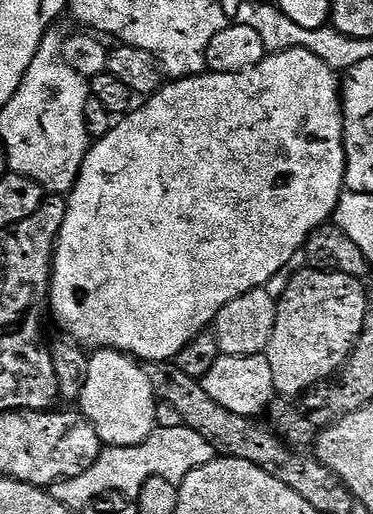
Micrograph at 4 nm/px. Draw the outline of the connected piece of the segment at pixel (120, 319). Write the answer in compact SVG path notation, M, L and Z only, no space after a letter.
M287 49L266 54L265 59L259 61L259 65L255 65L251 69L243 69L243 73L202 73L192 75L189 79L173 79L166 82L160 91L148 96L142 103L145 104L141 108L138 106L136 109L130 110L128 115L118 118L114 122L113 128L102 139L96 140L90 146L89 152L85 154L85 160L80 173L77 174L73 190L67 196L67 217L63 221L63 229L57 235L57 248L53 250L53 275L49 278L47 307L51 315L53 311L54 321L69 334L66 336L82 348L120 351L122 355L128 355L134 360L155 363L176 360L180 350L212 324L213 318L219 313L219 309L223 309L223 305L227 305L227 301L235 301L235 297L243 297L243 293L269 285L269 282L296 255L302 254L305 242L309 240L309 234L315 229L326 226L332 220L333 210L337 207L337 202L345 187L345 123L341 119L341 89L338 72L323 65L323 61L319 61L319 57L315 57L315 53L311 53L307 49Z

